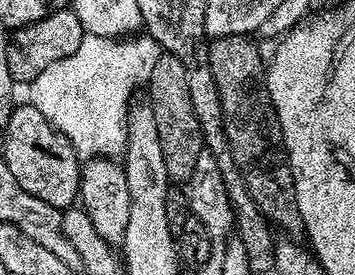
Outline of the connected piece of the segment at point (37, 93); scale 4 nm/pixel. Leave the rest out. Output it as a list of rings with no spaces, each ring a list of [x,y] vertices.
[[[84,33],[81,47],[69,59],[49,63],[29,83],[29,104],[37,107],[61,135],[71,140],[80,158],[118,158],[127,147],[127,112],[135,88],[153,75],[161,50],[152,37],[131,35],[126,39]]]

